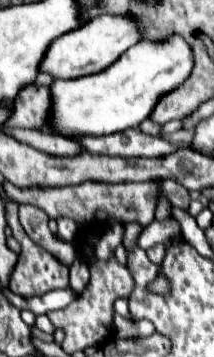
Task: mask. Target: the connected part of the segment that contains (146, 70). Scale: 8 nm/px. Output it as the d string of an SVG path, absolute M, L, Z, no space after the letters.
M169 34L163 40L143 40L127 50L115 64L107 70L77 80L55 80L53 92L53 118L45 132L67 134L91 134L107 136L119 130L137 128L153 108L159 98L179 88L193 70L193 50L179 36Z

